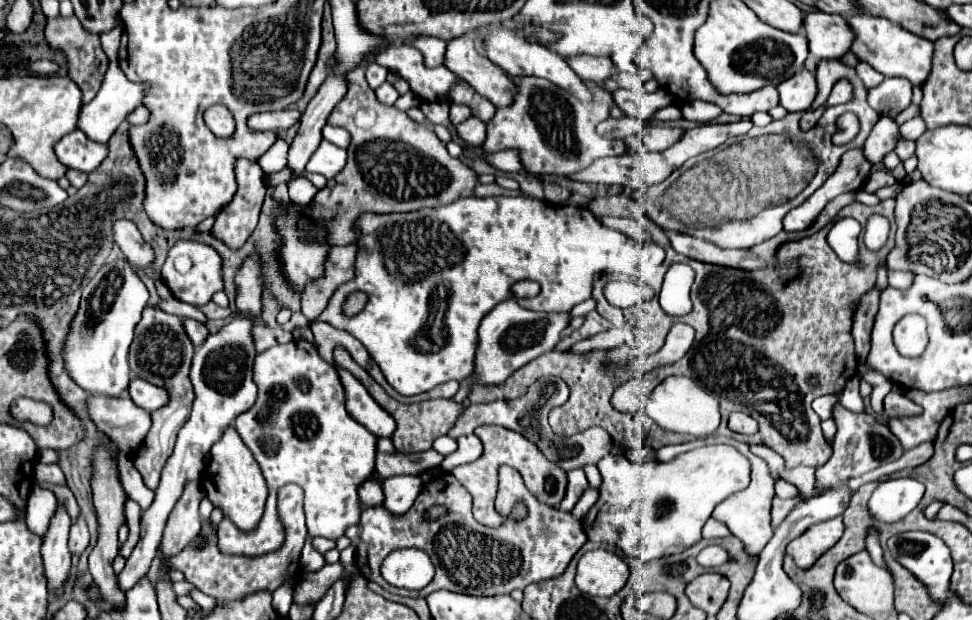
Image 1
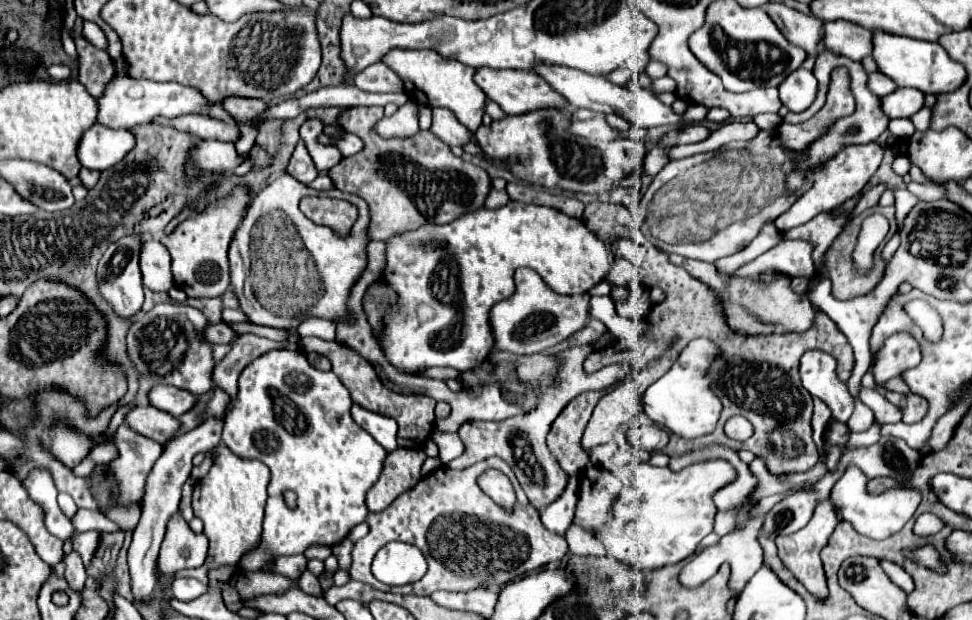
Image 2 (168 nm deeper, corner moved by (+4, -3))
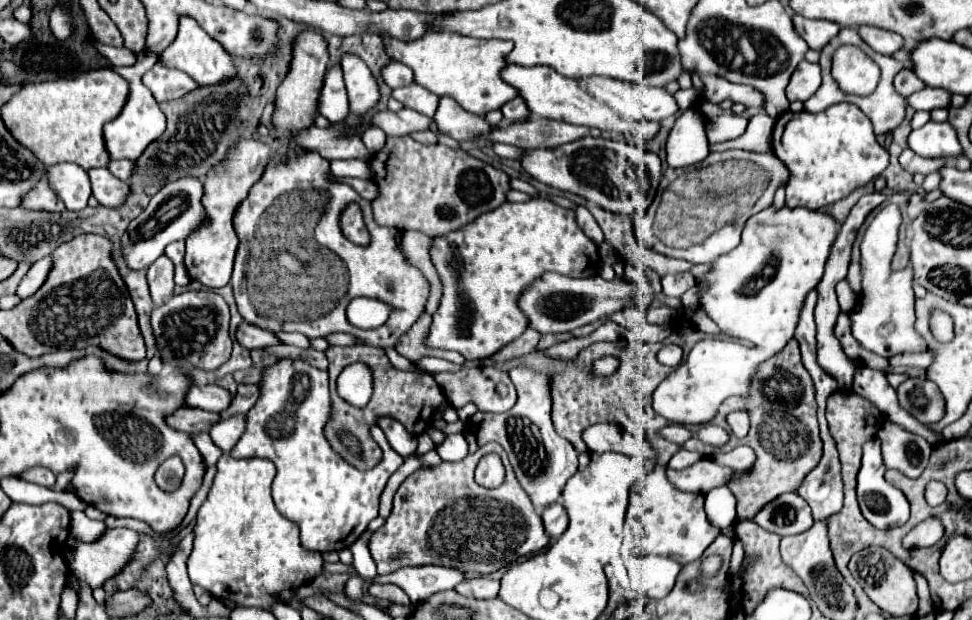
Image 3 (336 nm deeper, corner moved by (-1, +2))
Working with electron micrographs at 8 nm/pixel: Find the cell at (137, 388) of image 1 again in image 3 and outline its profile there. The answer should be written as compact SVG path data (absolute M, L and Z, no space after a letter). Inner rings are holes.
M204 385L204 387L190 387L184 401L188 407L198 407L202 411L212 411L212 413L220 413L222 409L226 409L226 405L230 405L230 393L218 385Z

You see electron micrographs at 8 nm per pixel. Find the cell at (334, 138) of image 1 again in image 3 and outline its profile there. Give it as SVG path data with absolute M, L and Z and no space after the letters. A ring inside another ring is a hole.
M368 129L368 131L364 131L364 135L362 135L362 143L366 145L366 149L368 149L372 155L378 153L378 149L382 149L384 141L386 141L386 135L382 133L382 129Z

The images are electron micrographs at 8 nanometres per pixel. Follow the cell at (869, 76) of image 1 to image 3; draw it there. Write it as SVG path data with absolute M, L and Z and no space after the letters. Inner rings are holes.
M902 69L894 77L894 87L902 97L909 97L912 93L916 93L918 89L924 89L926 85L922 85L922 81L918 81L918 77L914 77L914 71Z

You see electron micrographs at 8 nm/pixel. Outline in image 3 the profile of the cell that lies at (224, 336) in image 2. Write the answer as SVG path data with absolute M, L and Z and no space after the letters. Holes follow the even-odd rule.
M242 321L242 323L238 325L238 329L236 329L236 339L238 339L238 343L240 343L242 347L246 347L246 349L262 349L262 347L270 347L270 345L280 343L280 341L274 337L274 333L264 331L264 329L260 329L260 327L256 327L256 325L250 325L250 323L246 323L246 321Z

